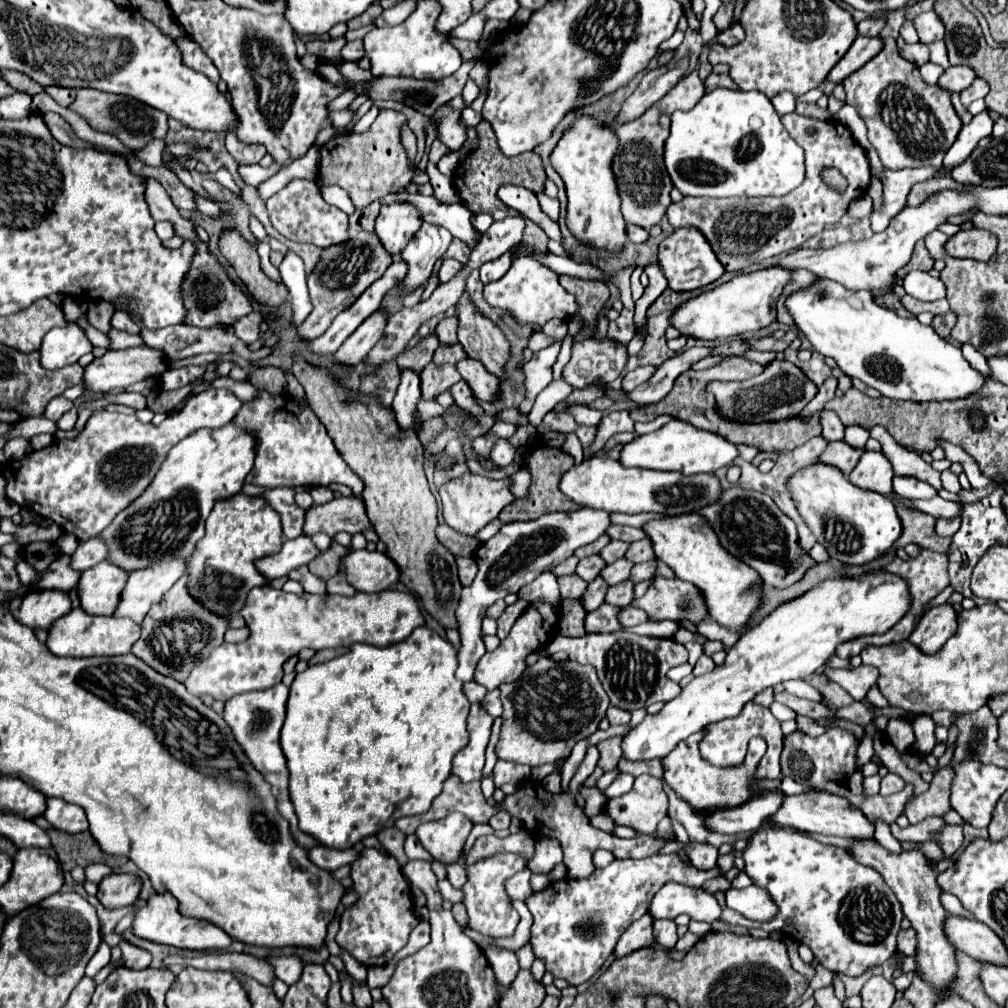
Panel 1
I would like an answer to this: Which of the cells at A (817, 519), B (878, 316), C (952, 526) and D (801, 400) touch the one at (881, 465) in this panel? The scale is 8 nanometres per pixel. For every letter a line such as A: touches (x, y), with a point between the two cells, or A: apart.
A: touches (864, 488)
B: apart
C: apart
D: apart

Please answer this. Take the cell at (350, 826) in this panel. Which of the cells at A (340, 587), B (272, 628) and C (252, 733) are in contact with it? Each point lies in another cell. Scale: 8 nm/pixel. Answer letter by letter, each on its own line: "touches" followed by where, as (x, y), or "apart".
A: apart
B: touches (389, 643)
C: touches (288, 775)

